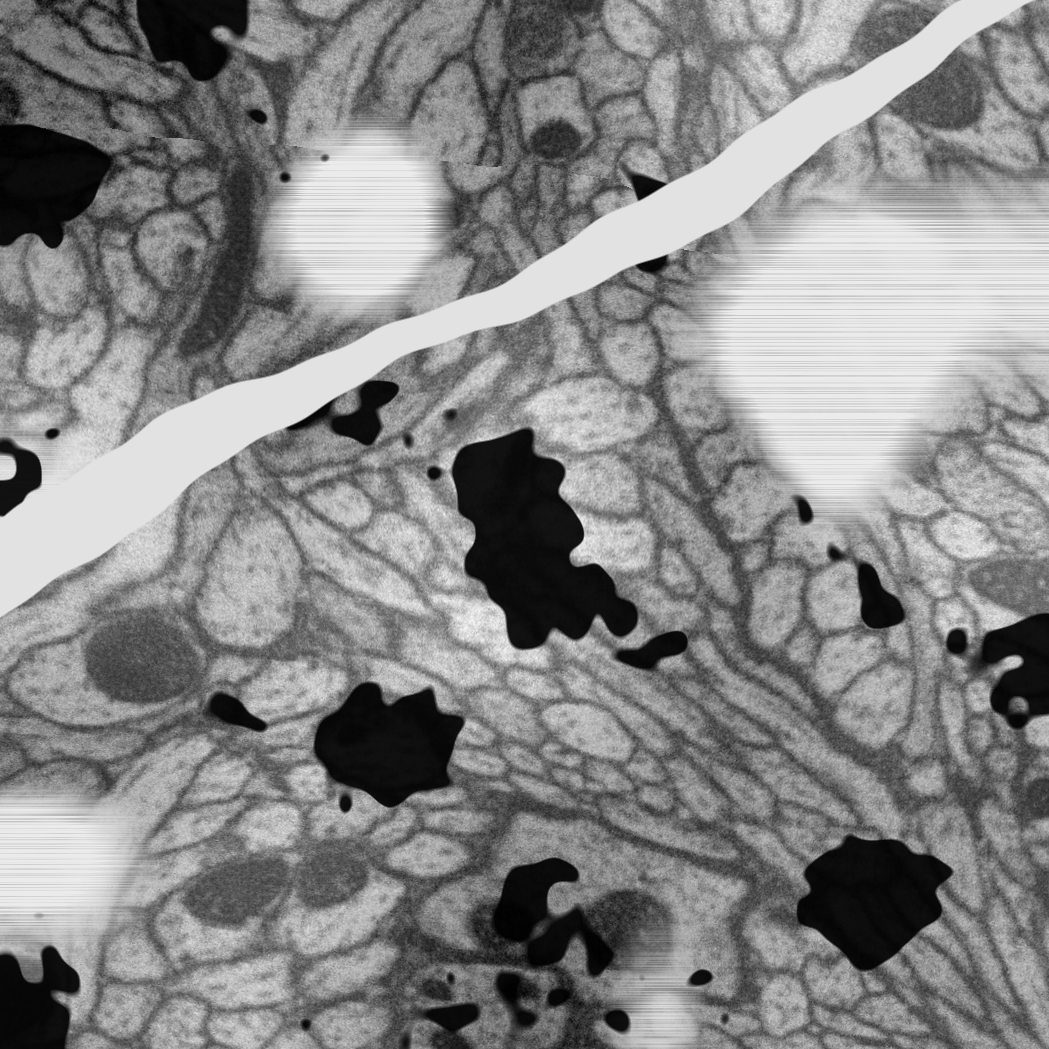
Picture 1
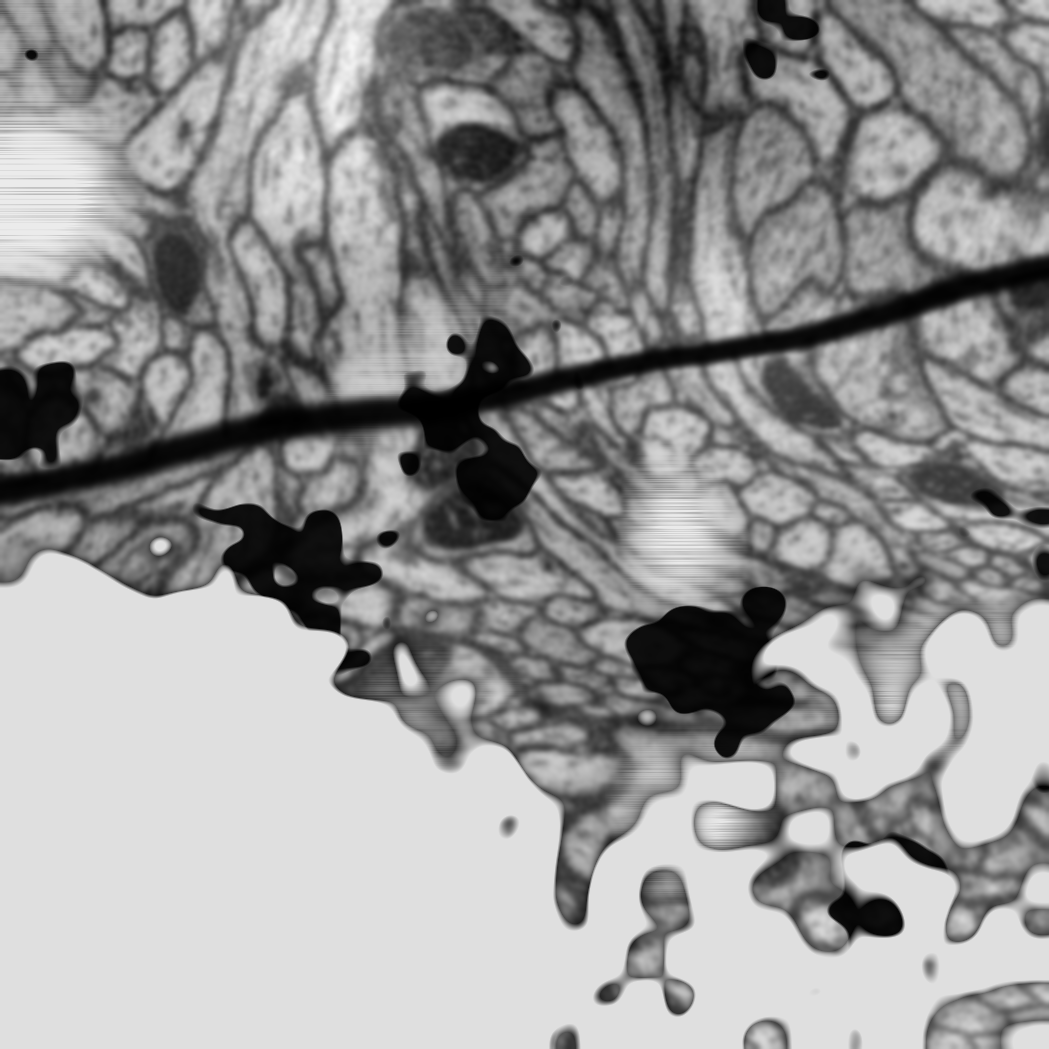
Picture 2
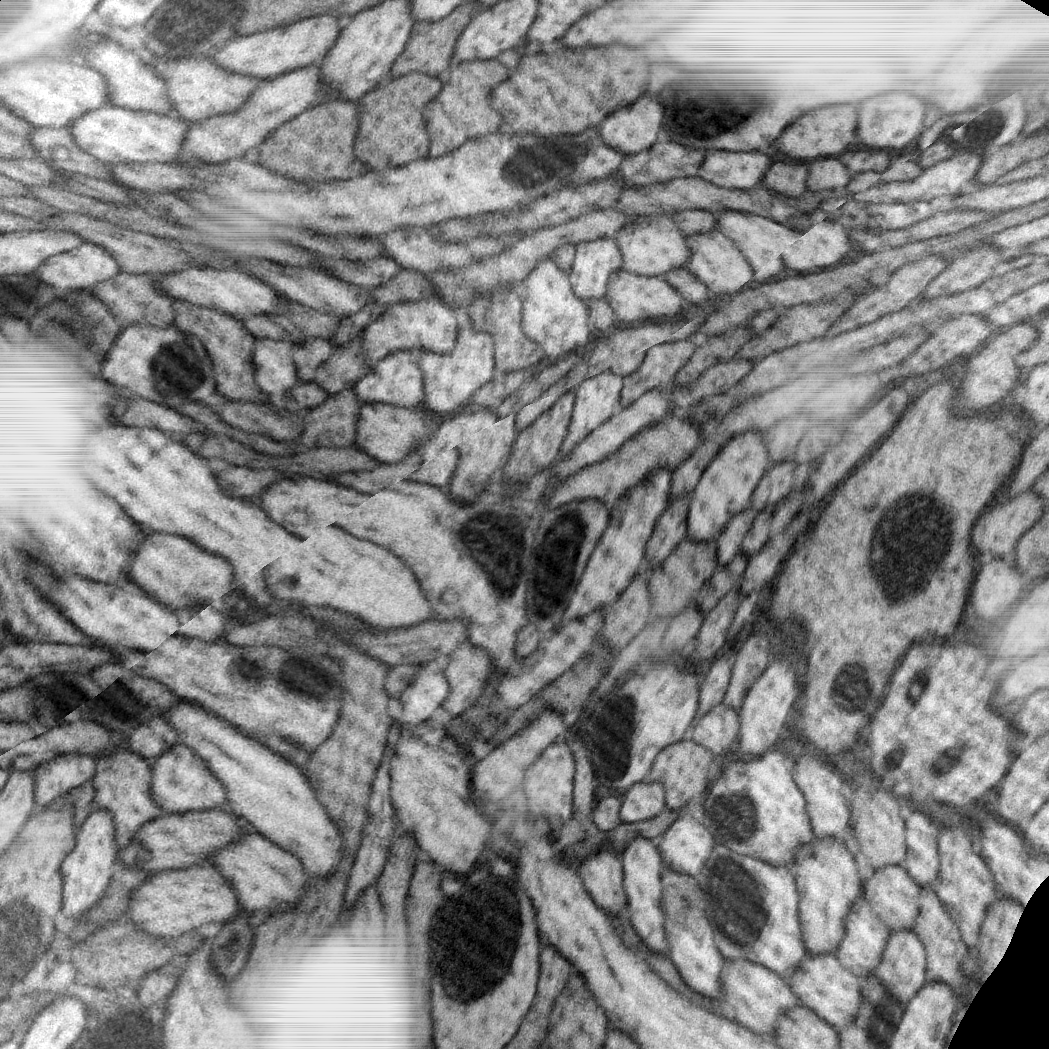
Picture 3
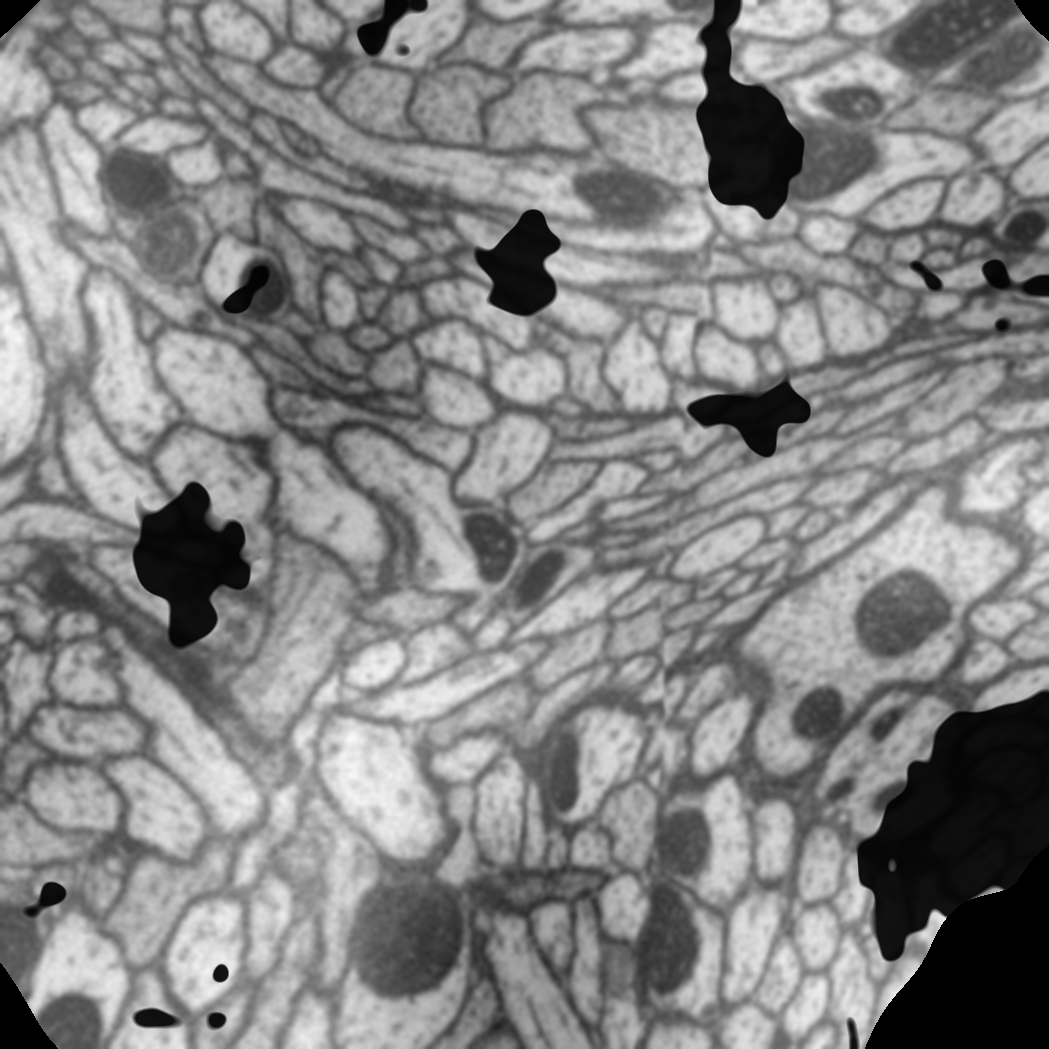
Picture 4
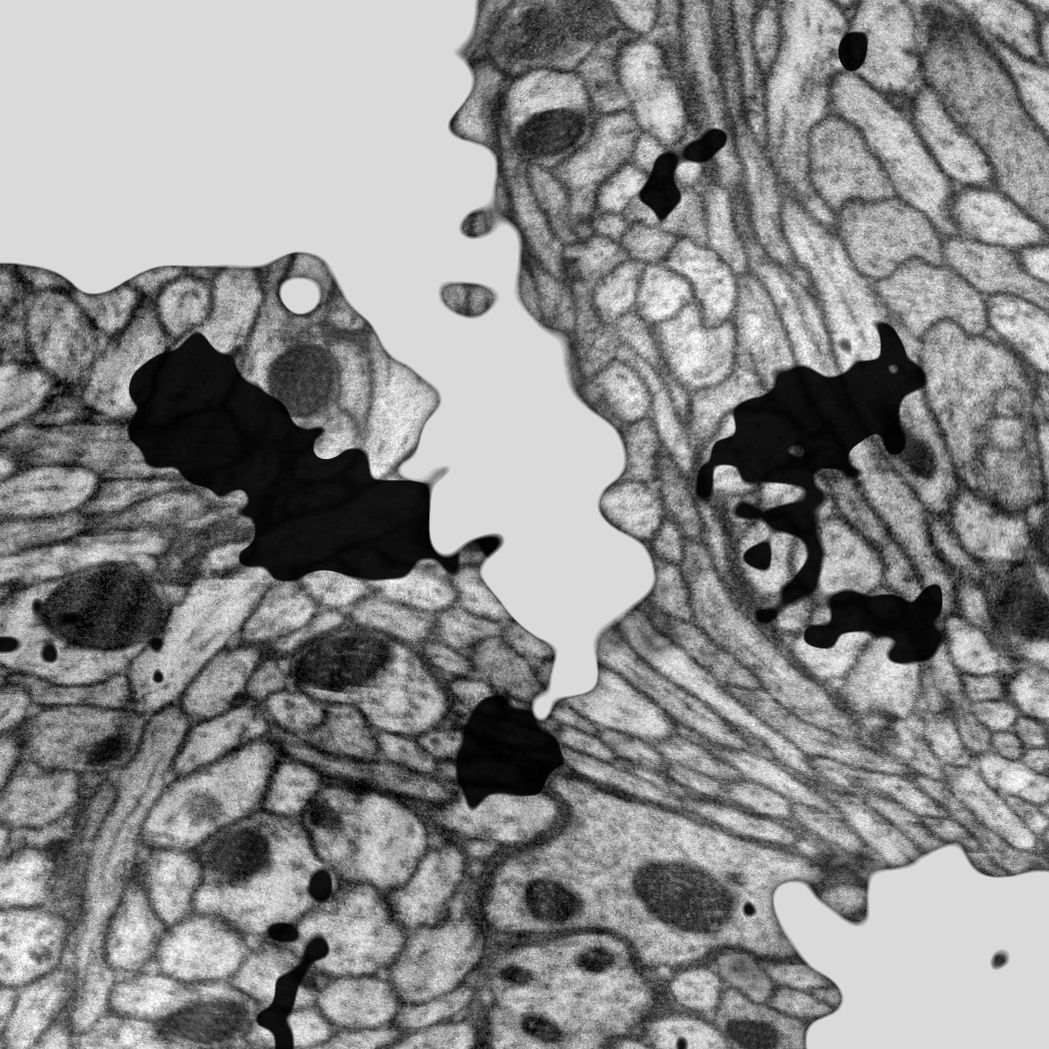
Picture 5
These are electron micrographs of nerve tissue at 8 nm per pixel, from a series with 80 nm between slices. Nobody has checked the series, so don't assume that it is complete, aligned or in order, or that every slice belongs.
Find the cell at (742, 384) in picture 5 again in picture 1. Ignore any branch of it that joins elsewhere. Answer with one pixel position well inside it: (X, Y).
(714, 455)

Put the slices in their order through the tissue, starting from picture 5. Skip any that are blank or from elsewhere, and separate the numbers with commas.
5, 2, 3, 4, 1

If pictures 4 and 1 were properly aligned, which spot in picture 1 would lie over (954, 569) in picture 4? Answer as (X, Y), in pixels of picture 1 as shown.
(701, 951)

